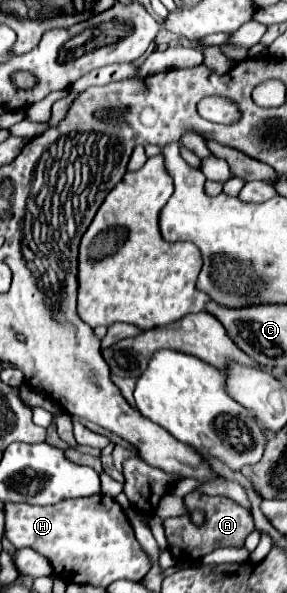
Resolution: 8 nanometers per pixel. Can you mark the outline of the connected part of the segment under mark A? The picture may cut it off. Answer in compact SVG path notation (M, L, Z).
M185 496L185 506L189 510L193 508L203 508L205 510L205 526L197 528L189 516L181 516L181 518L167 518L165 520L165 536L169 542L169 552L173 554L173 558L177 562L197 562L203 556L211 554L217 548L225 548L225 546L243 546L245 538L255 530L253 528L253 518L251 512L247 508L241 508L239 504L235 504L231 498L219 498L219 496Z

